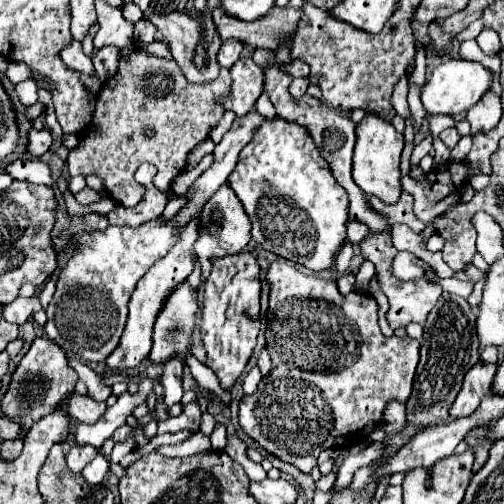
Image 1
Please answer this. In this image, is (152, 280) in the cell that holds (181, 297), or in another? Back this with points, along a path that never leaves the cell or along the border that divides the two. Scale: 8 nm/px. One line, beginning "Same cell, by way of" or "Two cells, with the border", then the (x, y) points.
Two cells, with the border (146, 360), (151, 352), (154, 322), (159, 311), (162, 310), (163, 303), (166, 302), (166, 298), (183, 281), (187, 280)

